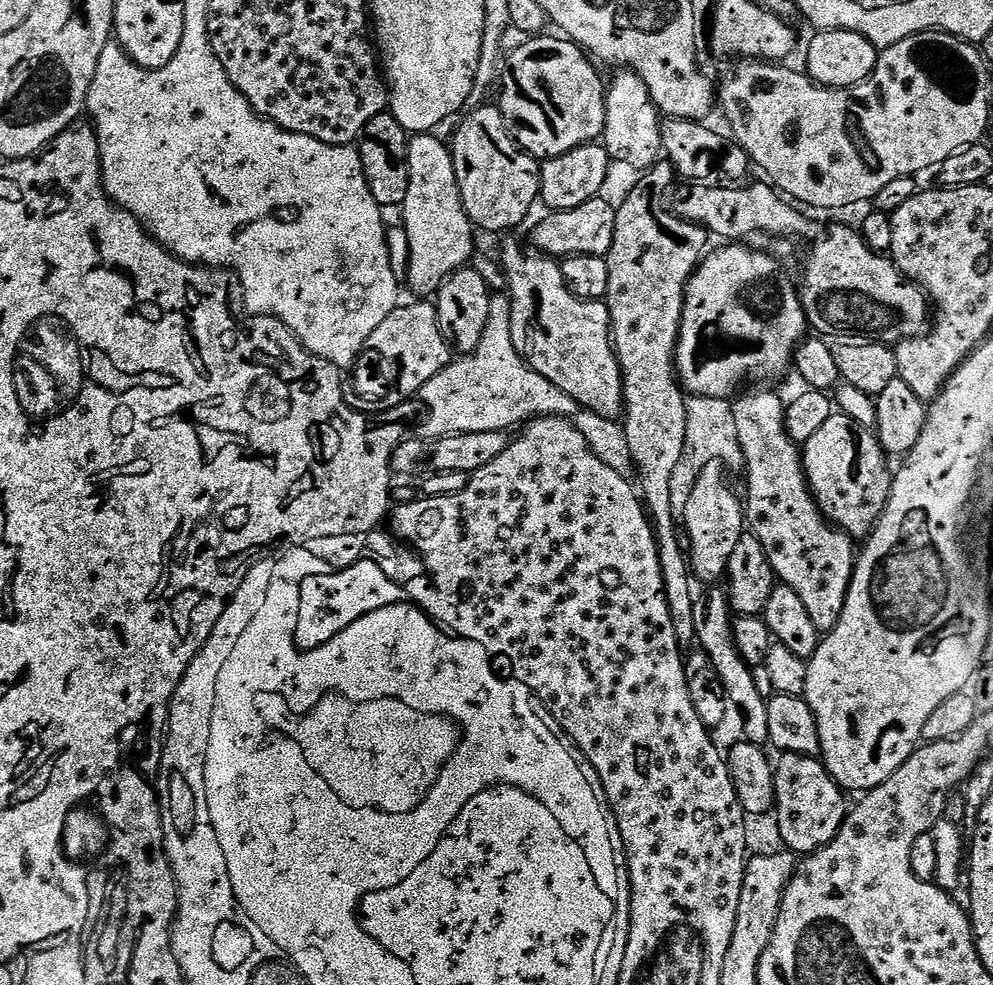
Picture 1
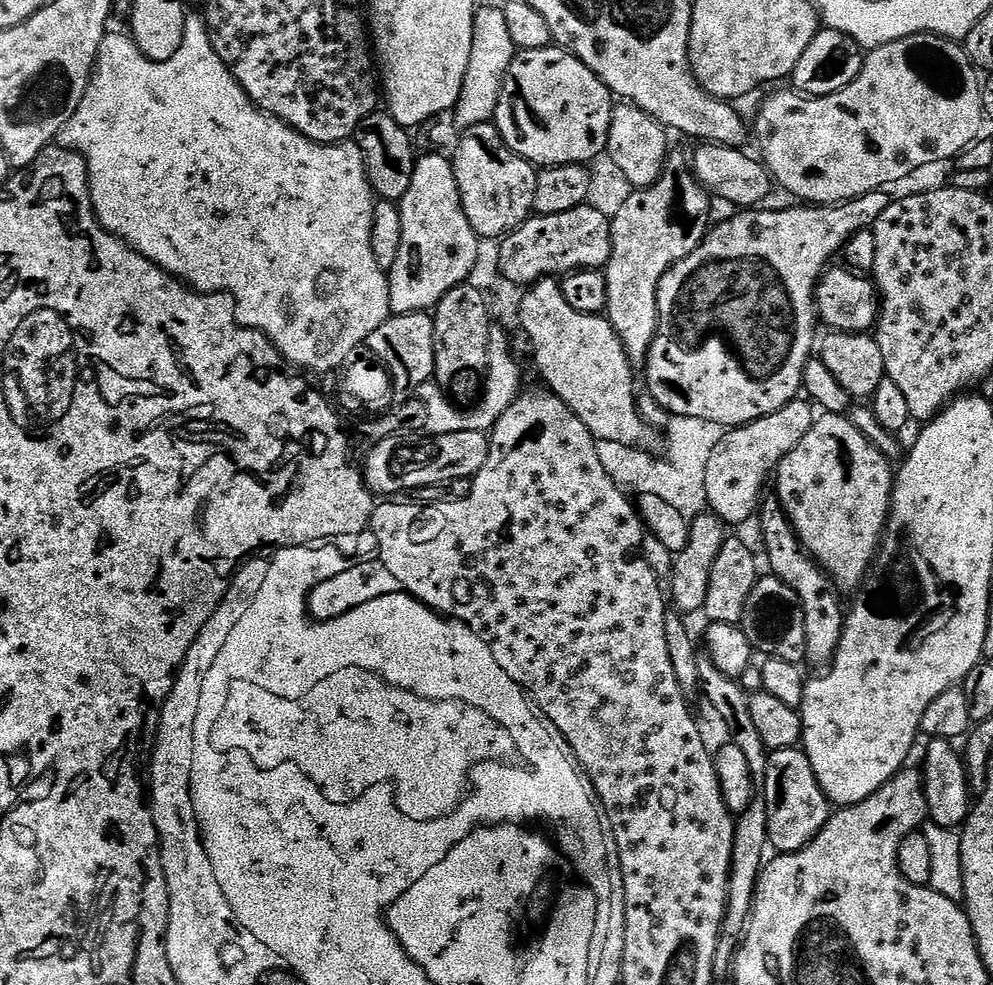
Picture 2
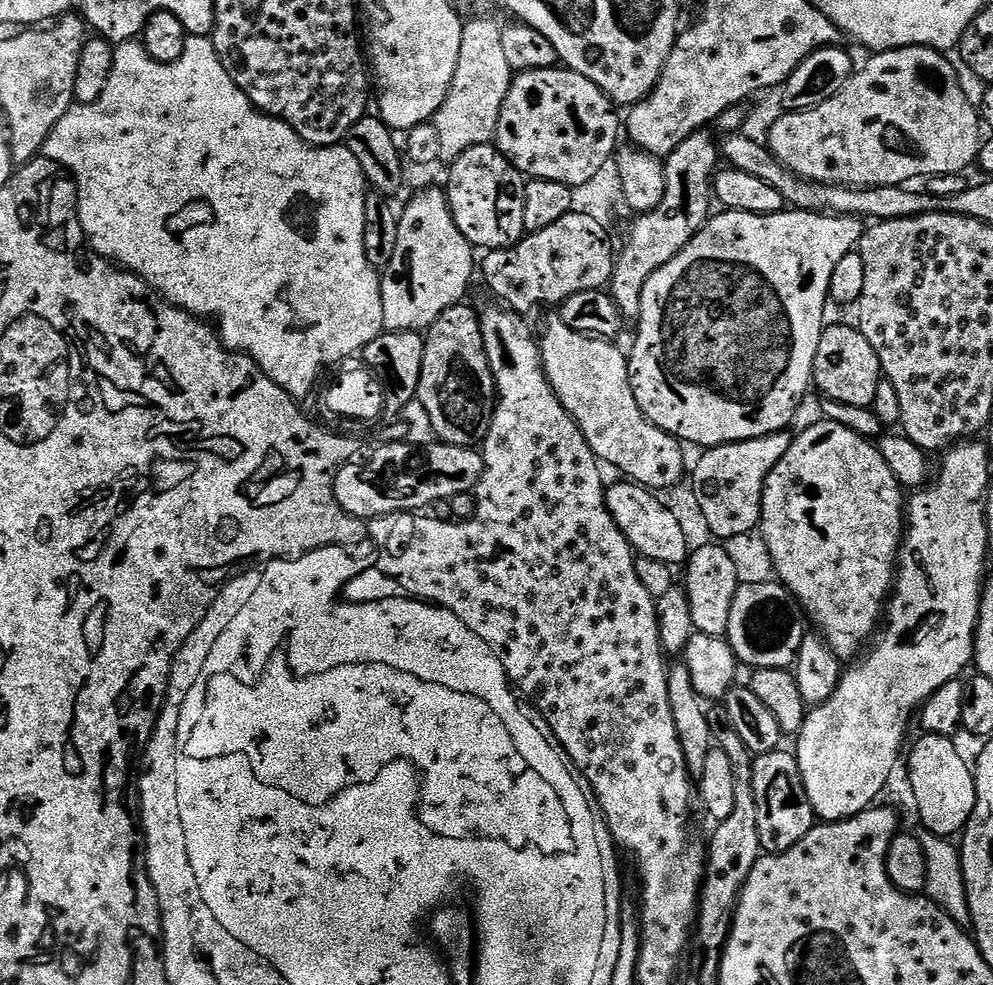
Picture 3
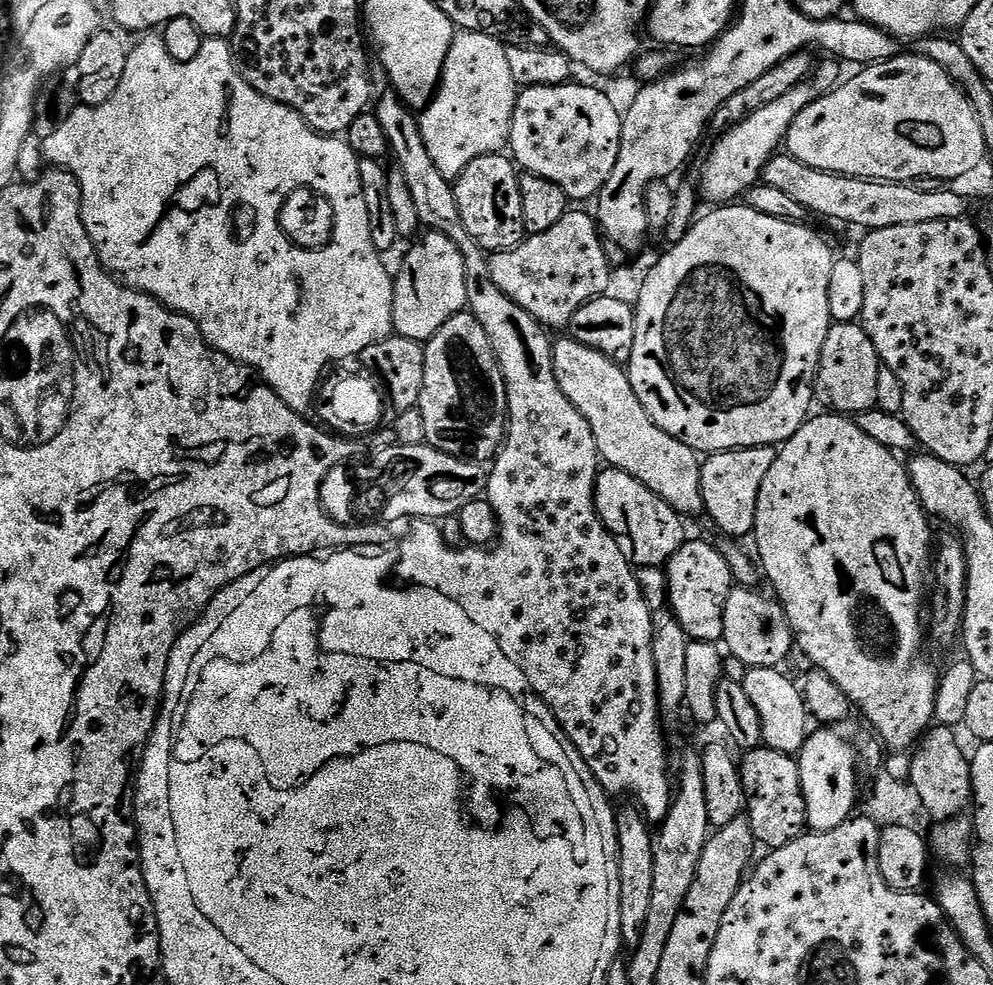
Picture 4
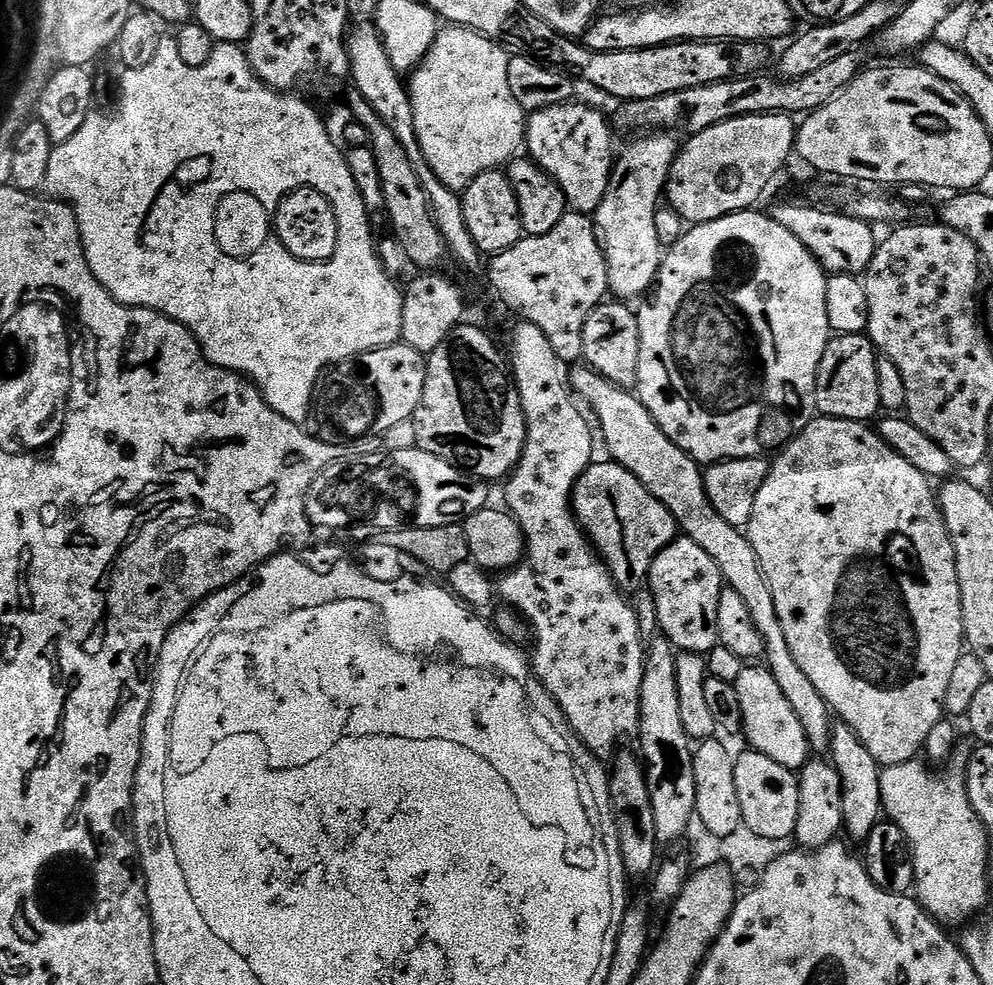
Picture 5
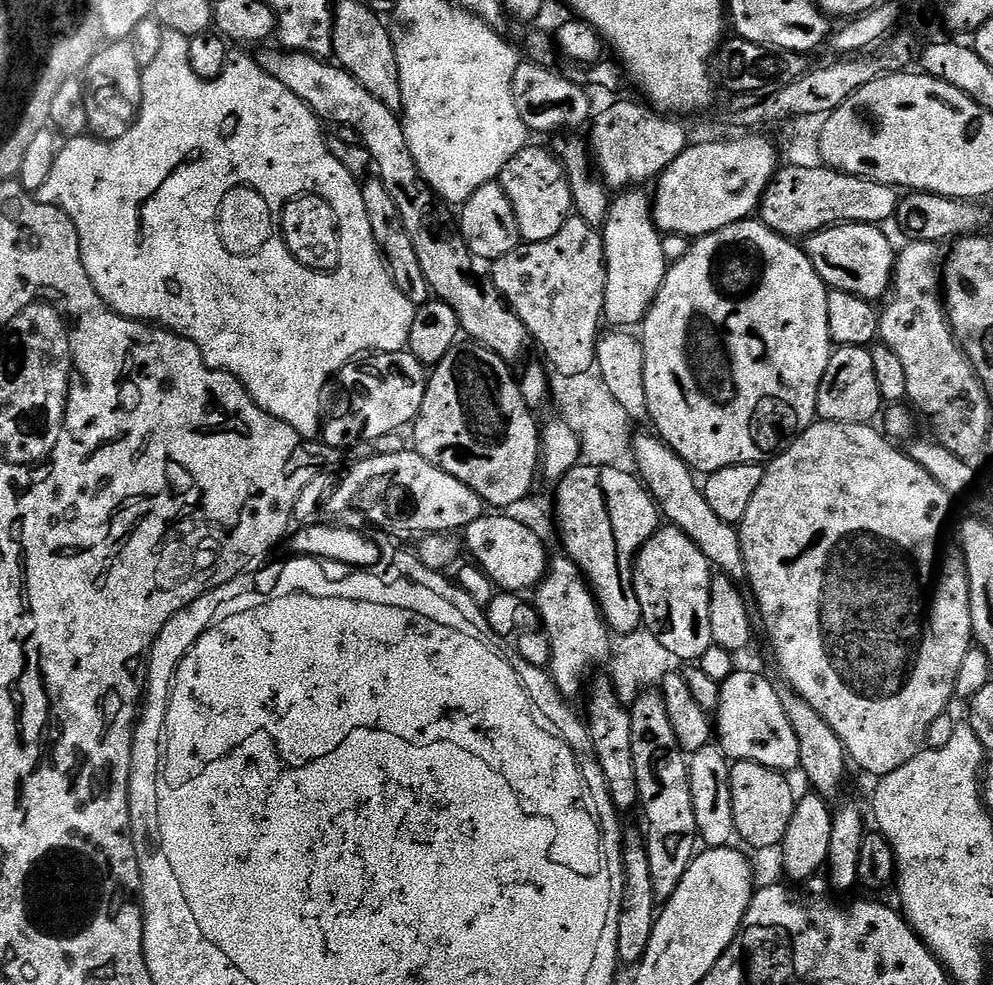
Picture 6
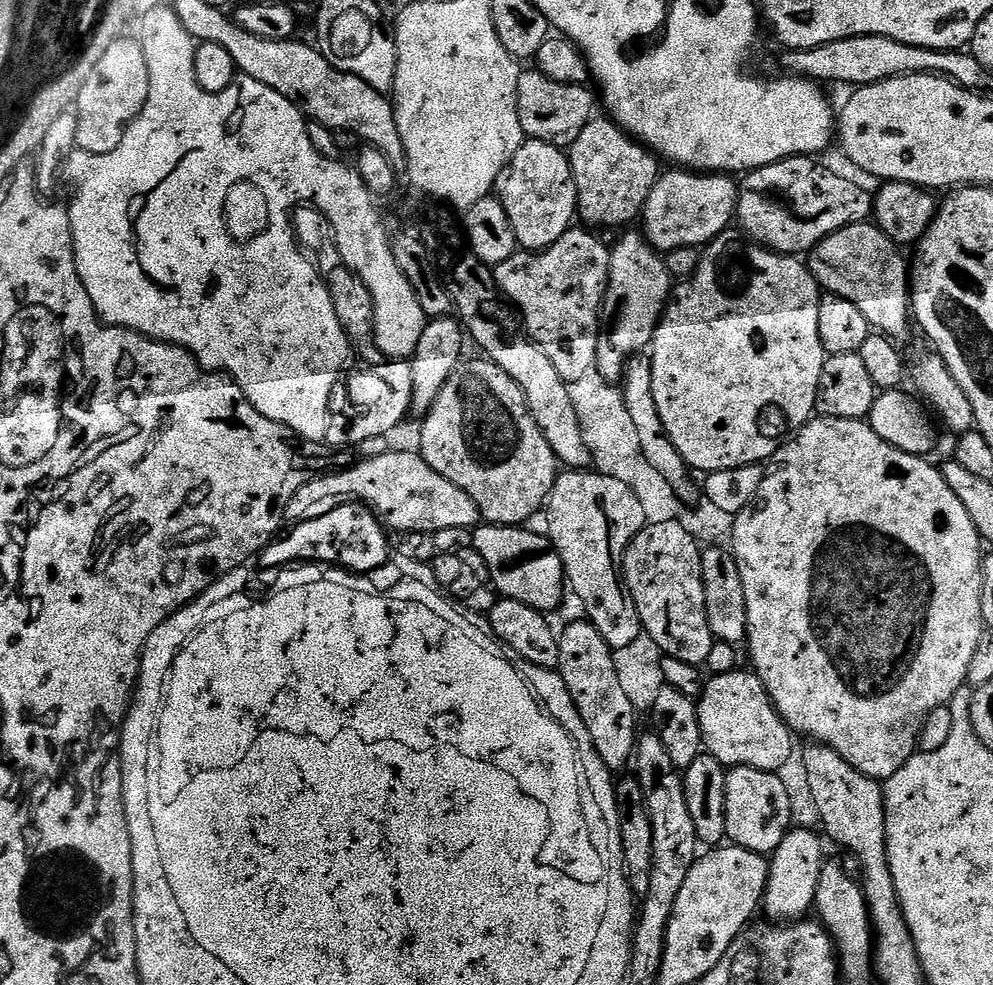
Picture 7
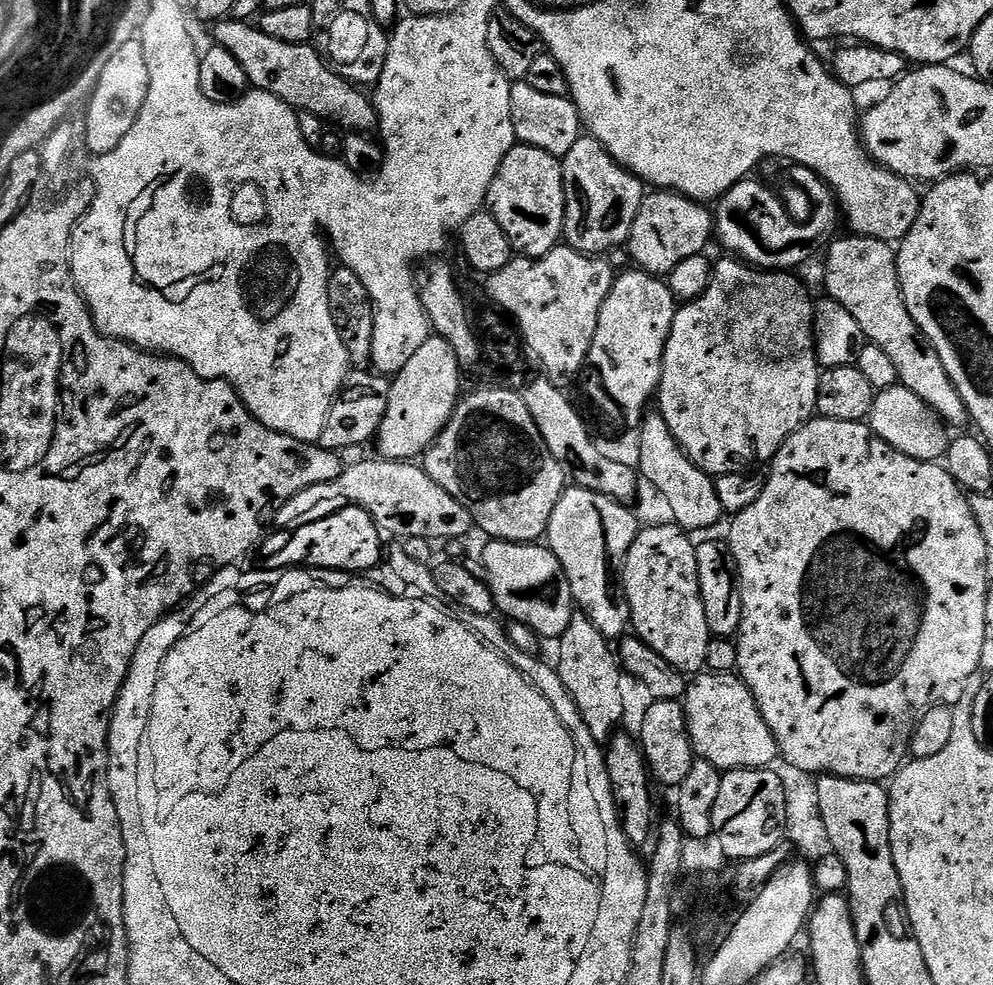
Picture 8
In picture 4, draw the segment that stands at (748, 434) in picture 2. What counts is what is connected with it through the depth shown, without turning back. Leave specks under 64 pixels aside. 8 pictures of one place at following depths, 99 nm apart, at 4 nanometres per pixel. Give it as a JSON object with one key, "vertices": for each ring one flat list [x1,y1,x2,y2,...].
{"vertices":[[754,446,739,448,729,452,713,452,701,463,702,502,706,516,721,532,724,538,740,538,736,536,753,535,758,510,758,490,762,490,762,481,770,474,770,466,774,466,775,447]]}

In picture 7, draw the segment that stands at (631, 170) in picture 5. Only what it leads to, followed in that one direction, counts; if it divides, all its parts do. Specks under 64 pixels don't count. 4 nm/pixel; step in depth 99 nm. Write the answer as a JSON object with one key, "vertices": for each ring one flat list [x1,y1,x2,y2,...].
{"vertices":[[643,235,624,236,616,245,611,245,610,251,608,290,602,305,607,324,600,333,595,369,602,378,616,382,623,377,628,359,641,355,651,345,652,336,674,291,674,281,668,275,661,253,655,251]]}

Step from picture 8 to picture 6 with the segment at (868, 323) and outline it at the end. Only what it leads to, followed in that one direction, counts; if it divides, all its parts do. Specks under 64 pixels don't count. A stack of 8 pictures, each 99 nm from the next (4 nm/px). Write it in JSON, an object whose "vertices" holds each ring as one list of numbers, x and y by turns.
{"vertices":[[834,224,812,233,802,247,829,289,876,302,885,295,894,267,894,247,884,230,874,224]]}

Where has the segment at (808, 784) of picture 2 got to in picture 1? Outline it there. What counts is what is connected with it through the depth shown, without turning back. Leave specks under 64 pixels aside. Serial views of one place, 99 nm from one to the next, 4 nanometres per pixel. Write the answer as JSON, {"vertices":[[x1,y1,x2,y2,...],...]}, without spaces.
{"vertices":[[786,752,775,761,772,773,774,774,774,790,776,791,776,828,780,831,780,840,785,849,793,854,807,854,816,852,822,846,826,846,836,837,838,830,842,826,845,816,850,811,849,801,844,801,846,797,845,789,837,784,826,769,824,769,823,759,816,756,803,756,797,752]]}

